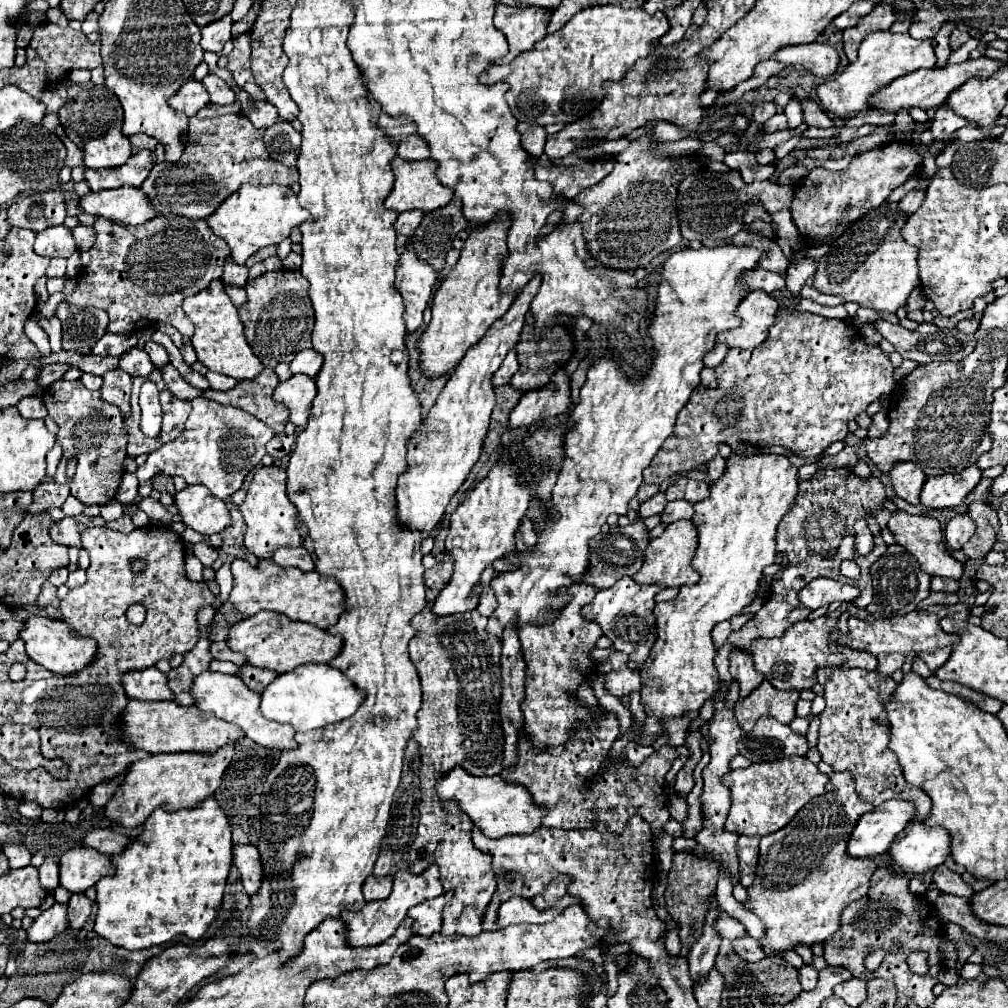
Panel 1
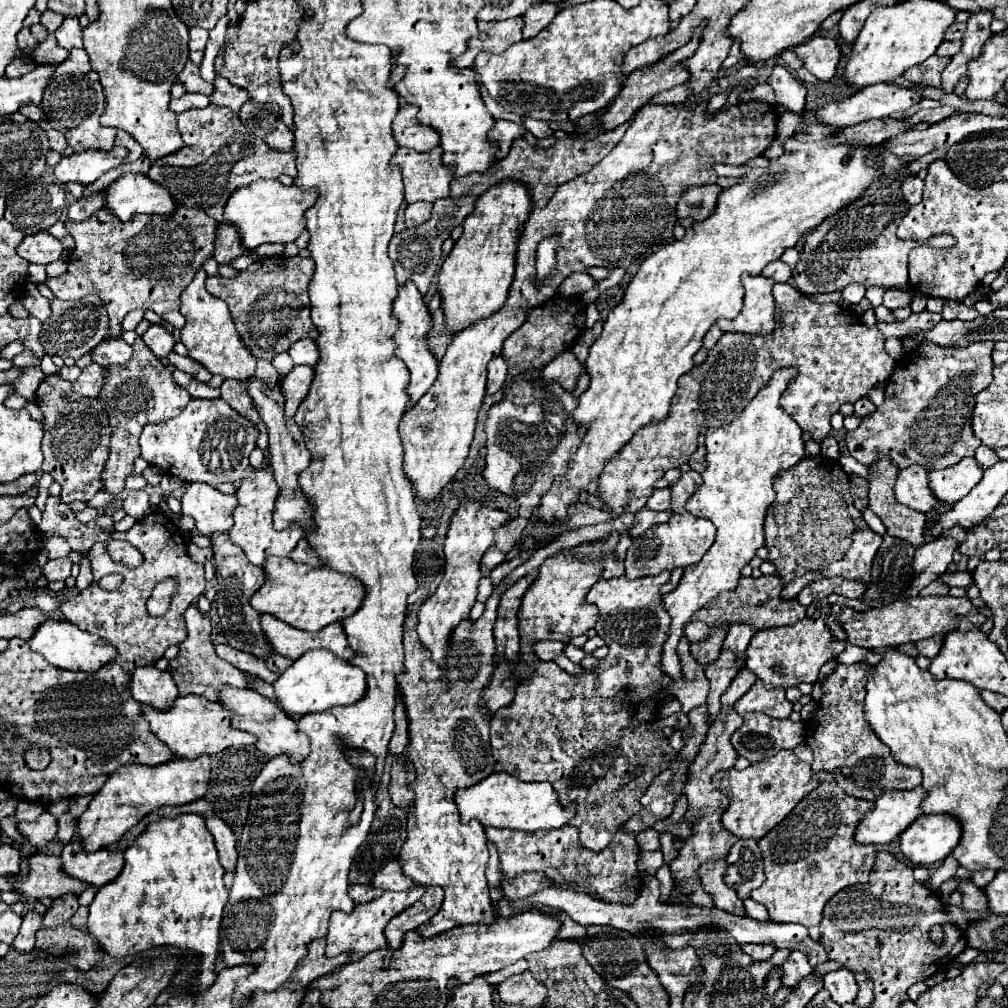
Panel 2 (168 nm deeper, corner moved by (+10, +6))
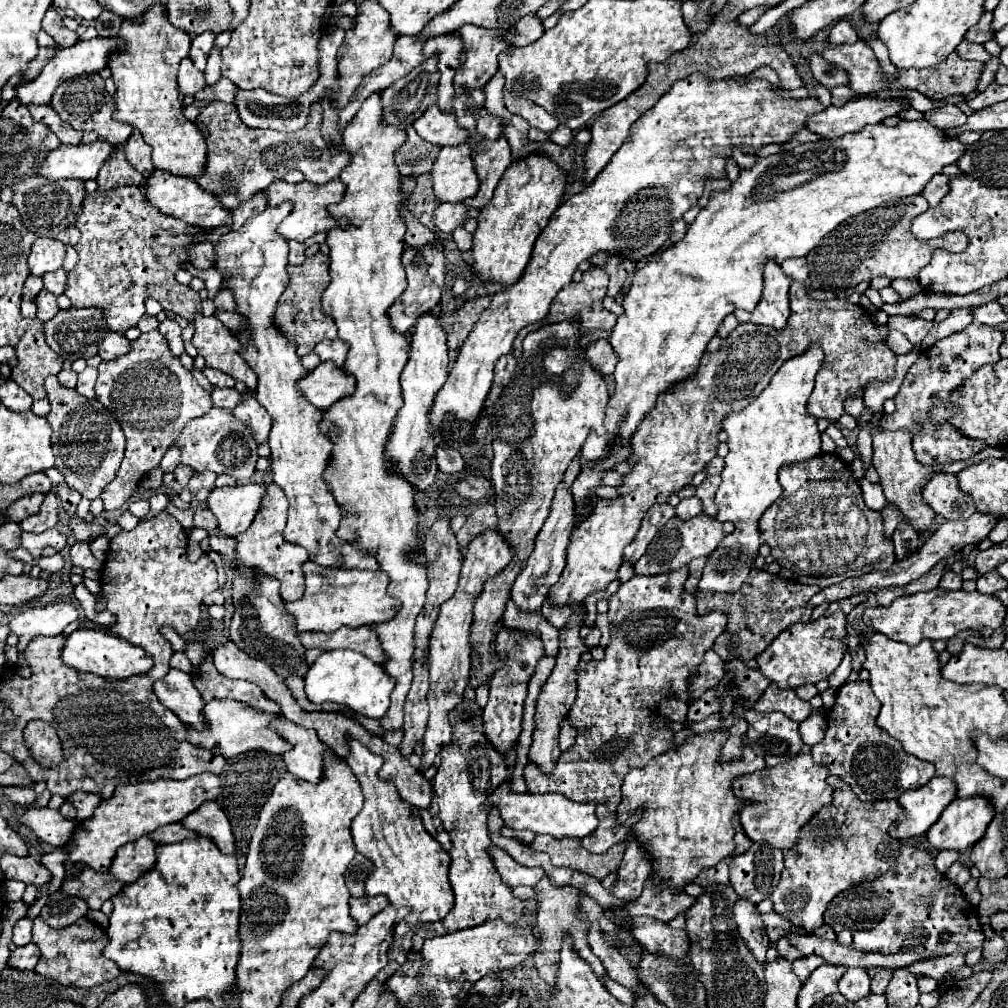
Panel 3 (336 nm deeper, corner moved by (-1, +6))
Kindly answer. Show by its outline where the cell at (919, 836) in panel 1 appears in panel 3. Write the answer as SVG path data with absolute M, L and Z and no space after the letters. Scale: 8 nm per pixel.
M979 797L955 799L939 817L939 821L927 831L927 841L931 847L943 851L963 851L979 837L983 837L987 825L993 817L991 805Z

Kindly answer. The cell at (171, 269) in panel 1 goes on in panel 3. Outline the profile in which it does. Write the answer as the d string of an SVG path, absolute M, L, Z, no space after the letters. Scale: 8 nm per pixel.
M119 185L119 187L113 187L111 191L89 193L85 197L81 215L77 217L77 223L75 223L75 227L81 231L81 239L75 245L77 253L79 253L79 261L69 271L69 283L67 283L65 295L71 299L73 307L103 309L103 315L107 317L107 327L109 327L109 331L115 331L115 333L125 333L127 329L135 327L137 321L145 315L145 299L153 297L161 303L163 309L173 311L175 315L181 315L187 321L191 321L191 326L182 330L182 339L185 352L195 358L198 352L192 344L195 332L193 317L197 313L201 313L201 297L191 287L177 283L175 273L177 273L177 269L181 269L183 261L189 261L185 247L195 243L193 239L197 237L199 227L187 225L185 221L179 221L175 217L161 213L147 201L143 191L145 191L145 187Z

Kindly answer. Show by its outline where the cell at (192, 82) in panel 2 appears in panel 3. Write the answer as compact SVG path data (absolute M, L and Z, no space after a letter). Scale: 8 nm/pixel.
M185 57L179 65L177 87L179 87L179 93L183 93L183 95L195 95L203 87L207 87L205 79L203 79L203 73L199 69L195 69L195 65L189 57Z

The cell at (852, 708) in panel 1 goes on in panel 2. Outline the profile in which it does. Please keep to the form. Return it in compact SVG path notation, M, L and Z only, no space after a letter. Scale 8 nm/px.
M836 663L834 671L824 675L824 679L820 681L824 695L806 731L806 743L814 753L812 769L830 771L836 783L848 795L858 799L868 799L868 801L878 799L882 791L888 791L892 787L914 789L922 783L920 769L898 765L892 759L890 749L878 739L878 735L864 719L866 681L872 669L874 667L868 663L854 663L854 665Z

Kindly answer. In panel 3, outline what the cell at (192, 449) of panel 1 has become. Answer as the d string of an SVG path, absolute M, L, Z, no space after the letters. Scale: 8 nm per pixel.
M213 407L205 417L189 421L183 433L177 439L181 447L181 463L191 465L195 471L215 471L227 473L237 481L247 481L255 473L257 463L257 443L251 437L251 431L243 425L237 425L237 419L219 407Z

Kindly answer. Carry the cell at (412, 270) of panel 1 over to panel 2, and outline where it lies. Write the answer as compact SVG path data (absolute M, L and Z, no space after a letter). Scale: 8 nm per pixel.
M410 281L398 287L398 295L394 299L394 317L398 319L398 329L396 329L392 341L396 343L396 353L402 357L402 361L410 369L408 393L410 393L412 405L414 405L428 391L428 387L436 381L438 361L434 359L434 355L430 353L430 349L428 349L428 345L424 341L424 335L430 329L430 313L428 313L428 307L426 307L420 291L416 289L416 285L412 285Z

